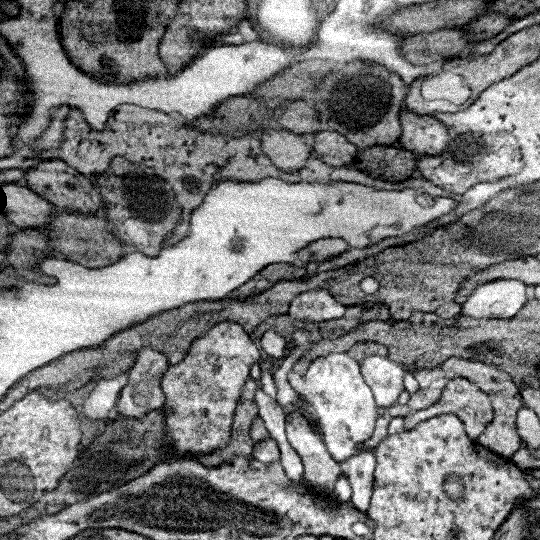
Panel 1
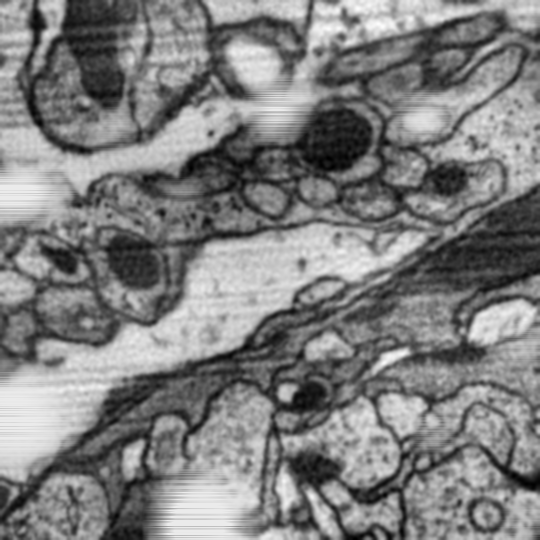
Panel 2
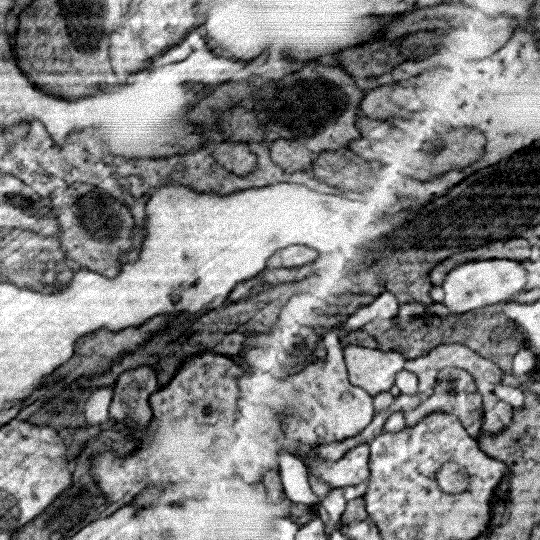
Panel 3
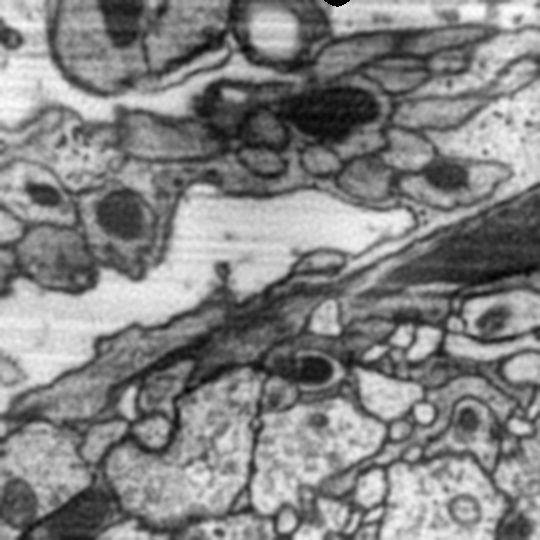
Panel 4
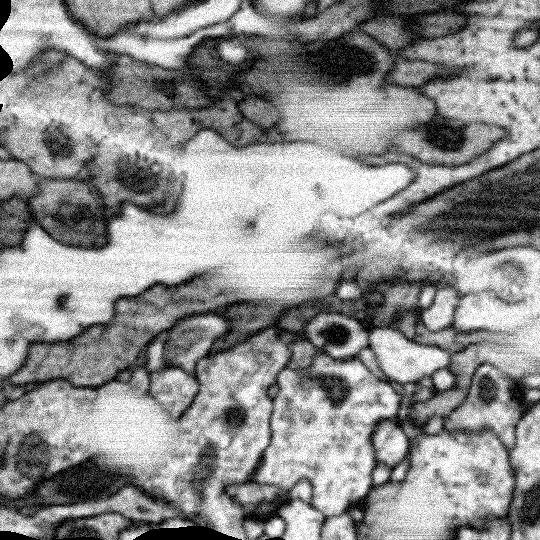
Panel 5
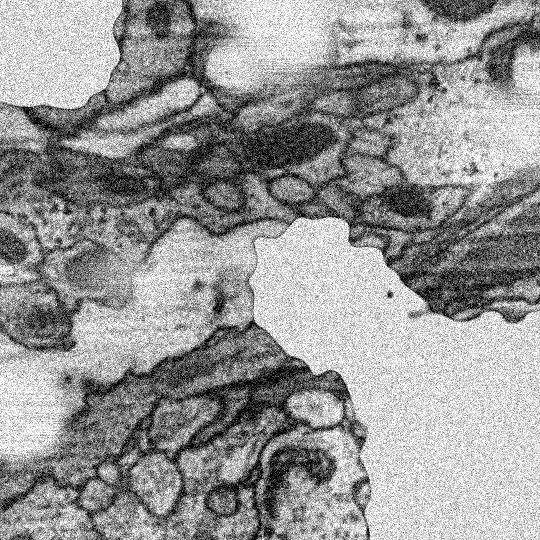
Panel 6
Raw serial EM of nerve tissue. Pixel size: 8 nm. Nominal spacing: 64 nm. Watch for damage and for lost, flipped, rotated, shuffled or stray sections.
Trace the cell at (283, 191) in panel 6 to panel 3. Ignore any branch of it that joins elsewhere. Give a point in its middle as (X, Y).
(292, 155)

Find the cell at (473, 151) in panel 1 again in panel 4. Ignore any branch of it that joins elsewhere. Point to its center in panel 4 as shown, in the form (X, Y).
(445, 184)

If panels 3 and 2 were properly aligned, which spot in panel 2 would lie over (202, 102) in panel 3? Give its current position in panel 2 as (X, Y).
(220, 138)

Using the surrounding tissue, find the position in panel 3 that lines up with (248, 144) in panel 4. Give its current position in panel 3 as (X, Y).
(212, 137)

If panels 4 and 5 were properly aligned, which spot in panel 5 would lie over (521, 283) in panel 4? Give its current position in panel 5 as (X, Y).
(524, 246)

